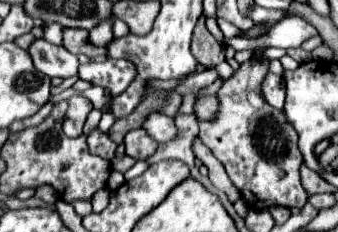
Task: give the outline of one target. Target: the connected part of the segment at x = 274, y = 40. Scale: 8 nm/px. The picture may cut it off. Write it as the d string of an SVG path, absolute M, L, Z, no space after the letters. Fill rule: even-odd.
M288 16L286 20L280 20L268 34L258 38L234 37L226 39L228 46L236 51L252 49L264 49L267 47L298 48L304 40L316 34L316 28L308 22L304 22L298 16Z

